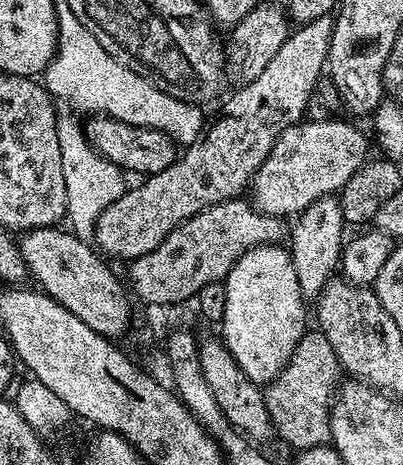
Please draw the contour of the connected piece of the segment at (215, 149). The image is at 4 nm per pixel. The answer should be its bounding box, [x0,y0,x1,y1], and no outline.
[93,16,333,262]

